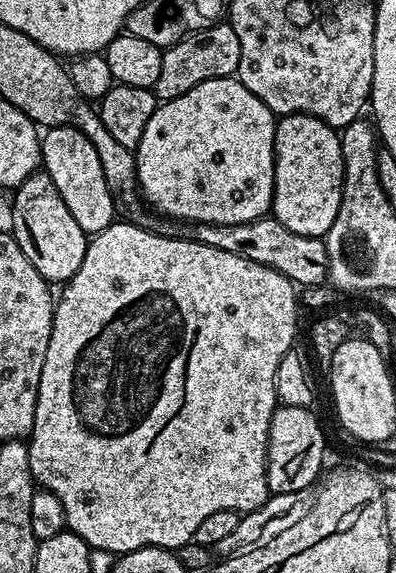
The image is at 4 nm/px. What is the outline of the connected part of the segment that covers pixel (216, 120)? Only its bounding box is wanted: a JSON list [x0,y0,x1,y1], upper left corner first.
[136,77,276,226]

